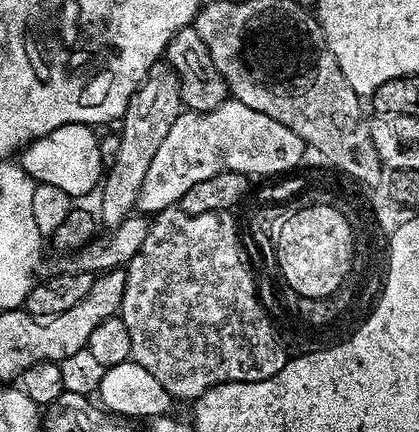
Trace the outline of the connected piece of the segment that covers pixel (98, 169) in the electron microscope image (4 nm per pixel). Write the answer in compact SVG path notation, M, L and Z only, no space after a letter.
M70 123L38 138L19 153L20 167L30 174L37 184L56 186L73 198L90 193L103 179L104 167L100 158L99 139L87 124Z

